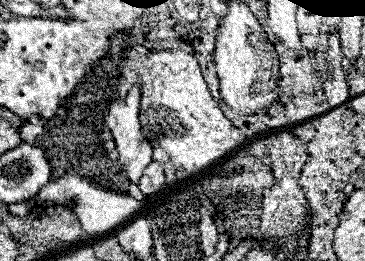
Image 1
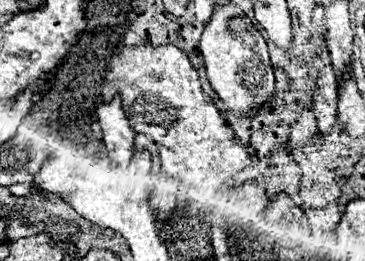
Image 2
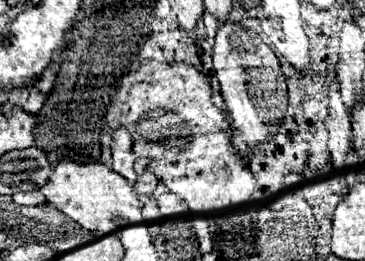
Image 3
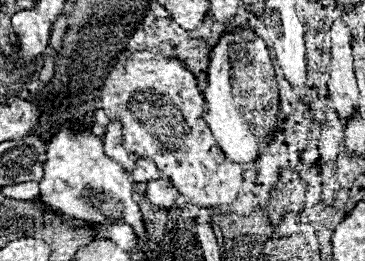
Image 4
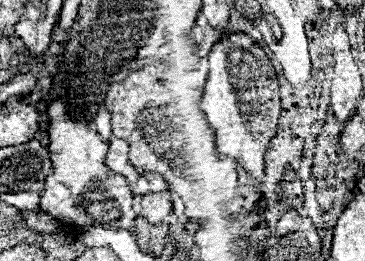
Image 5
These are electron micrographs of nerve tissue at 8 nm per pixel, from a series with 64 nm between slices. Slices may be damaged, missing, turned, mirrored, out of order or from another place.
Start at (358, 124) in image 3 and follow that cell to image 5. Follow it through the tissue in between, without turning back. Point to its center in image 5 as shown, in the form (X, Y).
(354, 135)

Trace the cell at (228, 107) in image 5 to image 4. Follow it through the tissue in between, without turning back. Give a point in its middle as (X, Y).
(242, 95)

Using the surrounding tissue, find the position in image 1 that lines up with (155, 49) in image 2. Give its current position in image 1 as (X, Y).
(169, 61)

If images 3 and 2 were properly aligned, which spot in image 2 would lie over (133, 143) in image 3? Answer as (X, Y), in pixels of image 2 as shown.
(125, 126)

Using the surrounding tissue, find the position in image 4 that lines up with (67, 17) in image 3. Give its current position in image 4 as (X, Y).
(63, 14)

